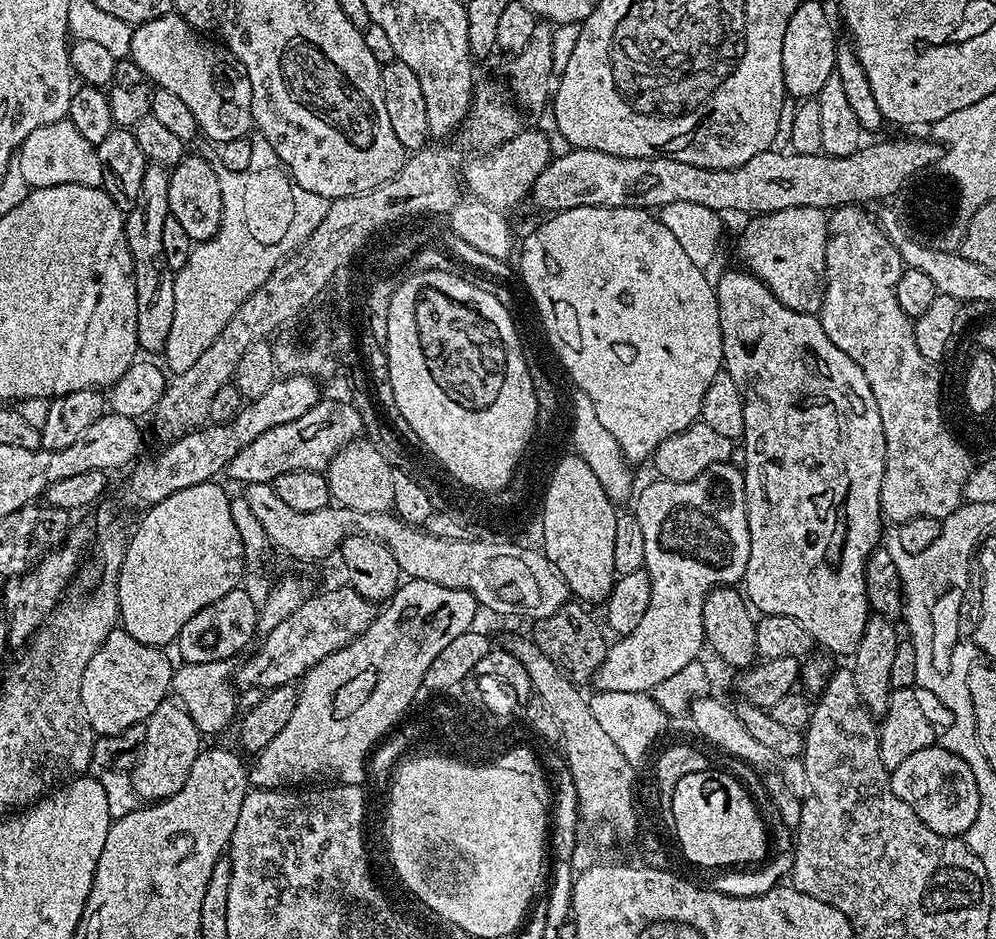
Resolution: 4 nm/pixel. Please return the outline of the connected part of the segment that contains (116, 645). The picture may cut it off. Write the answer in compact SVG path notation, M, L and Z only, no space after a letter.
M123 630L112 632L98 646L98 654L90 658L90 666L86 666L86 674L82 674L82 706L86 706L86 718L90 718L90 726L96 736L113 736L122 734L135 724L143 724L158 710L162 701L169 699L172 687L172 674L174 664L168 661L168 656L163 647L138 642L130 633Z

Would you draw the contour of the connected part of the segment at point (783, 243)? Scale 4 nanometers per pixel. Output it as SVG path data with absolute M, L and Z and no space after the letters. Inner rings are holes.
M794 206L790 210L778 210L757 215L744 228L736 252L745 269L759 278L772 291L782 306L790 306L795 312L819 313L824 301L824 275L826 274L826 238L829 213L814 206Z

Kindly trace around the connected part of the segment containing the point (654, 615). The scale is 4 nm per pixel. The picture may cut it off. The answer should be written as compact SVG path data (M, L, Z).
M725 462L715 464L708 468L699 476L690 482L670 482L659 478L653 479L653 484L648 484L644 489L639 489L638 495L634 500L634 511L638 518L638 523L642 526L642 534L646 534L646 562L644 571L650 578L652 593L650 594L650 606L646 606L646 614L642 614L642 622L630 634L619 637L609 647L608 653L605 654L605 660L595 672L594 684L596 684L597 693L603 694L606 691L634 691L651 693L660 682L666 678L673 677L678 671L682 670L687 663L695 661L700 656L700 647L705 647L704 627L702 626L702 606L706 598L716 588L725 586L736 586L741 583L746 574L746 562L750 562L750 530L748 529L748 519L746 518L746 498L744 497L744 473L739 467L735 468L735 463Z

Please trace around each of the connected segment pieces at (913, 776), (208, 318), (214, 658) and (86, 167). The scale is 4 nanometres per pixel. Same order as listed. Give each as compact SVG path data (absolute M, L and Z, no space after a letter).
M942 746L923 748L910 754L902 766L891 769L890 783L894 794L898 794L930 830L943 836L963 837L980 809L976 775L962 757Z
M263 138L252 140L250 150L250 166L241 172L224 172L220 177L222 186L222 222L220 229L208 240L199 241L193 247L186 266L175 273L174 282L174 323L170 326L170 338L166 338L166 346L162 353L168 359L166 368L175 374L186 370L222 334L222 326L234 318L234 312L250 294L258 290L266 278L289 256L293 255L322 222L328 213L329 200L322 194L310 194L310 190L302 190L292 181L278 154L274 154L274 146Z
M238 586L230 590L218 602L210 602L202 610L182 626L182 630L176 635L174 648L180 651L180 660L185 664L197 664L198 662L218 662L219 660L232 660L252 640L252 635L258 632L258 606L250 602L250 594L244 592L243 587Z
M67 118L34 130L19 147L18 163L29 189L67 184L95 188L102 185L102 162L98 162L96 145L86 142Z

